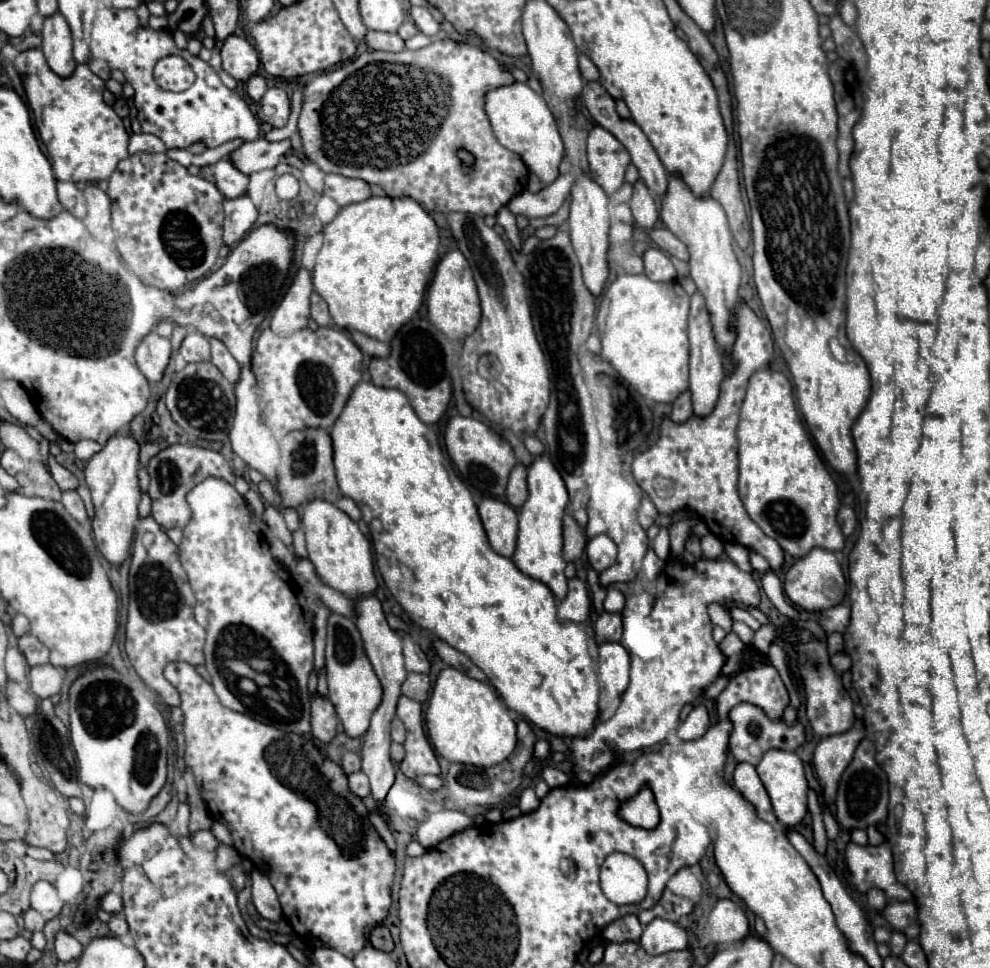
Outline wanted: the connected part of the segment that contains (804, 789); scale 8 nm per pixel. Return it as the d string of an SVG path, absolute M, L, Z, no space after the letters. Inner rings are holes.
M770 749L766 751L766 755L762 757L762 761L756 765L756 771L772 799L774 805L774 813L778 817L778 821L784 827L794 827L798 825L804 815L808 813L808 781L804 775L804 765L802 759L794 753L794 751L778 751L778 749Z

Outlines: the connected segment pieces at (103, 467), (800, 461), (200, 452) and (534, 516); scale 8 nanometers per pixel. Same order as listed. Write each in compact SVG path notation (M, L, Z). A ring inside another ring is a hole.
M130 433L110 437L108 443L98 451L86 465L86 483L94 501L94 537L100 553L110 563L122 563L128 557L128 549L132 543L134 527L138 523L138 501L140 501L140 485L138 485L138 441L130 439Z
M762 369L750 377L748 391L740 409L740 423L736 429L736 437L738 437L738 461L740 461L738 495L748 515L758 523L758 527L768 537L776 539L782 545L782 549L792 557L802 557L814 547L840 551L844 547L844 535L836 523L836 511L840 505L838 489L830 473L826 471L826 465L815 445L812 445L812 439L794 407L792 385L784 373Z
M170 445L166 449L162 449L154 459L150 459L148 463L148 473L152 477L150 481L150 497L152 497L152 517L164 527L164 529L172 529L172 527L186 527L186 523L190 521L190 507L186 503L186 493L196 487L198 483L202 483L202 479L208 477L218 477L218 479L226 479L228 483L234 485L234 473L230 463L216 451L212 449L202 449L196 445Z
M548 455L536 457L534 463L528 467L528 491L530 497L518 511L520 531L512 561L522 573L548 585L556 601L560 602L566 597L566 577L564 577L566 563L562 557L562 518L568 505L568 491Z

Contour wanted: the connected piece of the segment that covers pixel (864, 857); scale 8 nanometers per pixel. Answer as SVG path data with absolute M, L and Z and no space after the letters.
M888 839L880 845L846 845L846 863L854 887L860 893L868 893L872 887L884 891L888 901L906 901L912 899L912 893L898 883L894 877L892 849Z

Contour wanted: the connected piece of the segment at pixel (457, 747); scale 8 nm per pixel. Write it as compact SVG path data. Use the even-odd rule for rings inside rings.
M454 667L440 671L436 679L426 709L426 729L438 755L464 765L494 767L508 759L516 747L516 721L496 691Z

